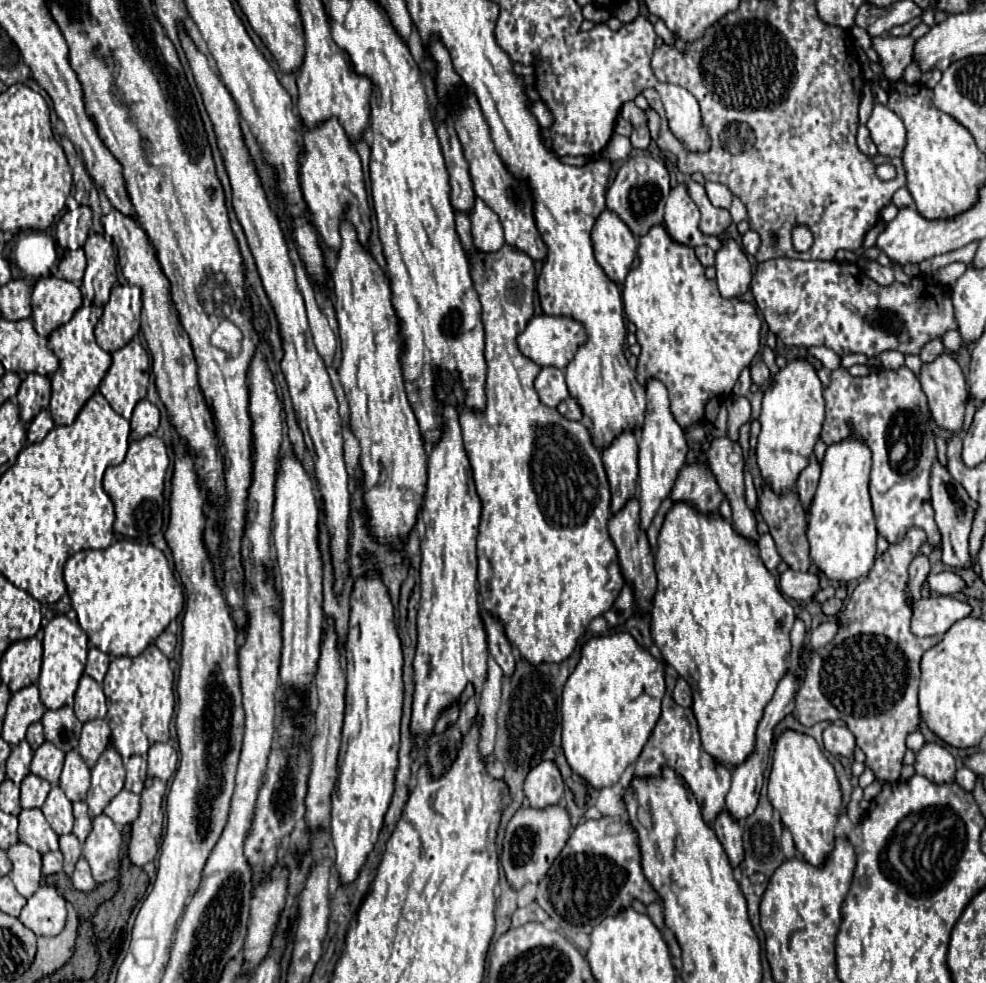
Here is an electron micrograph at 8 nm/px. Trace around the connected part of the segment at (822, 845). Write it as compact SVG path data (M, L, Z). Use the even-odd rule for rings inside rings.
M786 729L778 735L772 751L772 771L768 777L768 799L780 811L784 827L790 829L798 853L810 865L822 865L834 849L834 827L838 821L842 793L834 767L824 757L814 737Z

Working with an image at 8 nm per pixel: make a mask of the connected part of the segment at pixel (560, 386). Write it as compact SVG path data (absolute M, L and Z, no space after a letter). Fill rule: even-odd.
M544 367L536 377L536 391L544 405L556 407L570 395L564 381L564 371L556 367Z

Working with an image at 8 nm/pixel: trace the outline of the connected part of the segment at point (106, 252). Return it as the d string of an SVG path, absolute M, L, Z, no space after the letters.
M92 233L84 251L88 251L88 267L82 279L82 289L92 297L96 307L104 307L108 303L110 289L116 283L114 247L102 235Z

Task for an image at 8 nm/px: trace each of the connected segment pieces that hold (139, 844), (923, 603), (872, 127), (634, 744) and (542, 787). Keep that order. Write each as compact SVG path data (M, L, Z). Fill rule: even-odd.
M148 777L144 791L140 793L140 815L132 823L132 839L128 845L130 861L142 867L148 861L154 861L162 835L162 799L166 795L166 783L160 779Z
M930 595L912 605L912 633L916 637L944 635L952 623L970 615L970 605L950 595Z
M874 105L872 115L866 123L874 145L880 155L900 157L906 145L906 129L902 119L884 105Z
M614 633L588 639L582 645L580 661L570 673L562 693L562 749L572 771L584 777L592 787L614 785L624 769L638 759L644 743L648 741L660 717L660 703L664 693L664 663L656 659L648 649L640 647L630 633Z
M540 761L524 781L524 795L532 807L548 807L562 801L564 781L554 761Z

